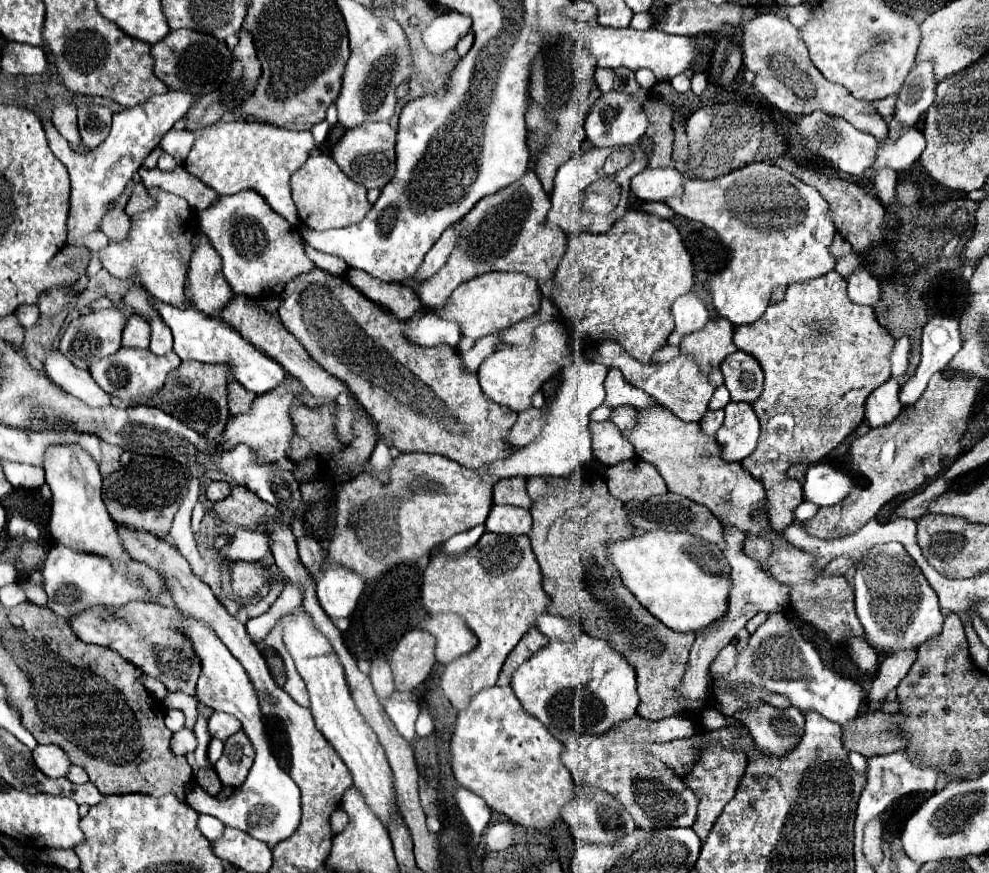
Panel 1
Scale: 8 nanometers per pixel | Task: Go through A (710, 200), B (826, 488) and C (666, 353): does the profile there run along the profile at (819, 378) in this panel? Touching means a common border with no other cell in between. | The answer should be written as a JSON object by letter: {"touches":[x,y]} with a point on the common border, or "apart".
{"A":{"touches":[784,296]},"B":{"touches":[804,477]},"C":"apart"}

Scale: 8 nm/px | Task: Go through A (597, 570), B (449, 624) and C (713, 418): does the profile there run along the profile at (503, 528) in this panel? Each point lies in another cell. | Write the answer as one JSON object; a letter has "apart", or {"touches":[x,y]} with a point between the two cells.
{"A":{"touches":[531,521]},"B":"apart","C":"apart"}

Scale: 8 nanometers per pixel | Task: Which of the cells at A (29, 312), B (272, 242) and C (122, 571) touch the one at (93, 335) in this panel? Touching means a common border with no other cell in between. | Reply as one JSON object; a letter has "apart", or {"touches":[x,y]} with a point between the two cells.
{"A":"apart","B":"apart","C":"apart"}

